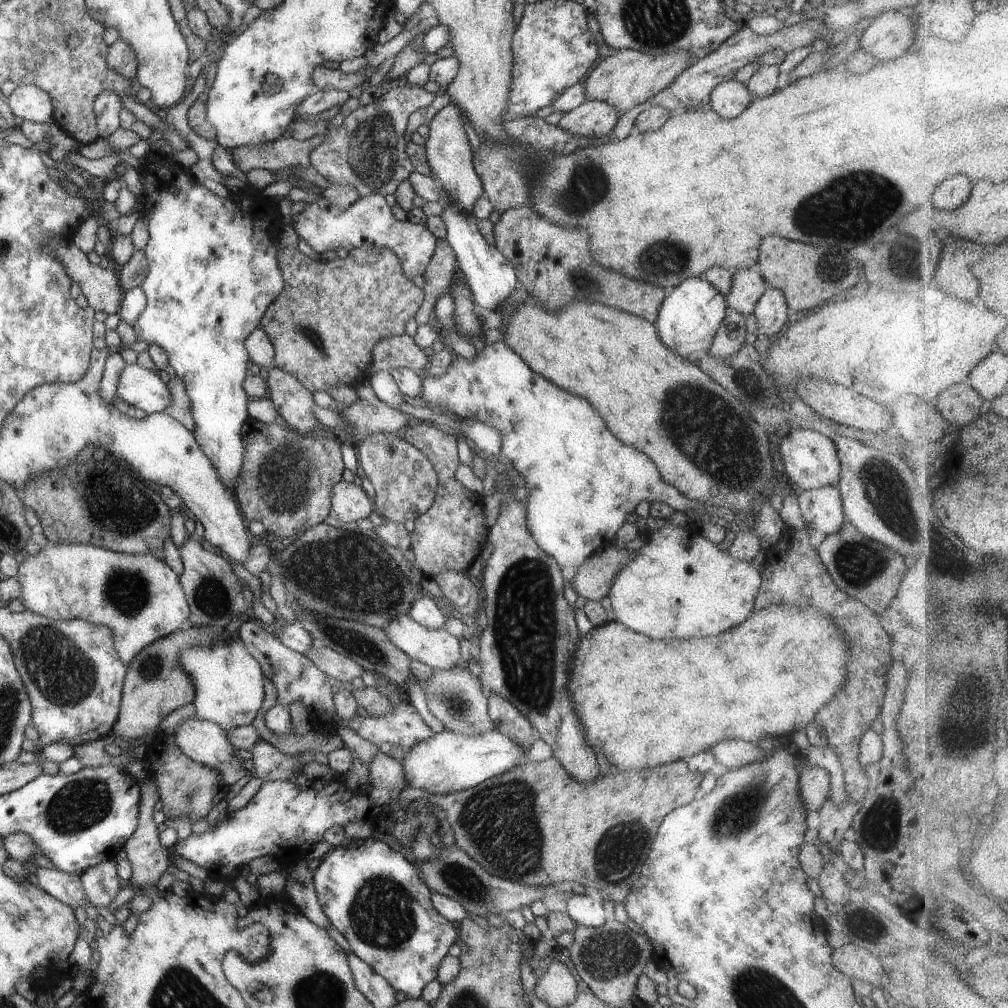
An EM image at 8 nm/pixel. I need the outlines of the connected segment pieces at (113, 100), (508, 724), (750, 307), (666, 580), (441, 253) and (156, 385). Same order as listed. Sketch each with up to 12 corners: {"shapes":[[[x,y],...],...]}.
{"shapes":[[[102,91],[93,106],[99,136],[104,139],[121,126],[121,96]],[[499,694],[488,697],[496,730],[529,749],[540,733]],[[733,272],[725,299],[743,315],[753,314],[768,288],[761,273]],[[671,519],[612,583],[612,620],[713,637],[754,611],[750,561]],[[438,239],[423,274],[425,297],[414,316],[428,322],[458,273],[456,253]],[[127,364],[117,394],[150,413],[173,401],[158,370]]]}

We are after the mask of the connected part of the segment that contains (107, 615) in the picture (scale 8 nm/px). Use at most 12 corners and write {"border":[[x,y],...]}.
{"border":[[34,548],[26,610],[111,628],[125,664],[187,625],[179,577],[151,553]]}

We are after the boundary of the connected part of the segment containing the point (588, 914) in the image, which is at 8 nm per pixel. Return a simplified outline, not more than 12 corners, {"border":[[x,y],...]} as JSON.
{"border":[[570,895],[567,913],[579,925],[601,927],[609,915],[599,900]]}

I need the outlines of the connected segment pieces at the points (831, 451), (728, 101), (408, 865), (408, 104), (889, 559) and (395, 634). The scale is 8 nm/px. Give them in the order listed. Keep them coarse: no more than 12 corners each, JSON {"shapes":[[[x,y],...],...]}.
{"shapes":[[[782,432],[782,476],[803,491],[837,484],[841,462],[830,437]],[[730,79],[711,92],[712,111],[740,116],[754,100],[748,87]],[[380,839],[313,875],[353,953],[410,999],[457,925],[415,862]],[[394,86],[324,132],[311,165],[359,196],[394,194],[412,168],[410,114],[437,97]],[[850,521],[817,553],[838,588],[879,616],[909,569]],[[406,614],[384,630],[412,661],[442,670],[462,661],[458,638]]]}

